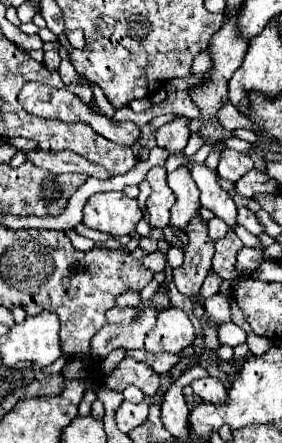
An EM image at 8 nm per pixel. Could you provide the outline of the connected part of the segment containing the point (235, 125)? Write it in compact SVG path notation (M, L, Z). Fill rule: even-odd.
M229 101L224 102L224 106L218 112L218 119L222 127L228 131L246 129L254 133L258 132L258 127L254 126L244 115L241 115Z

